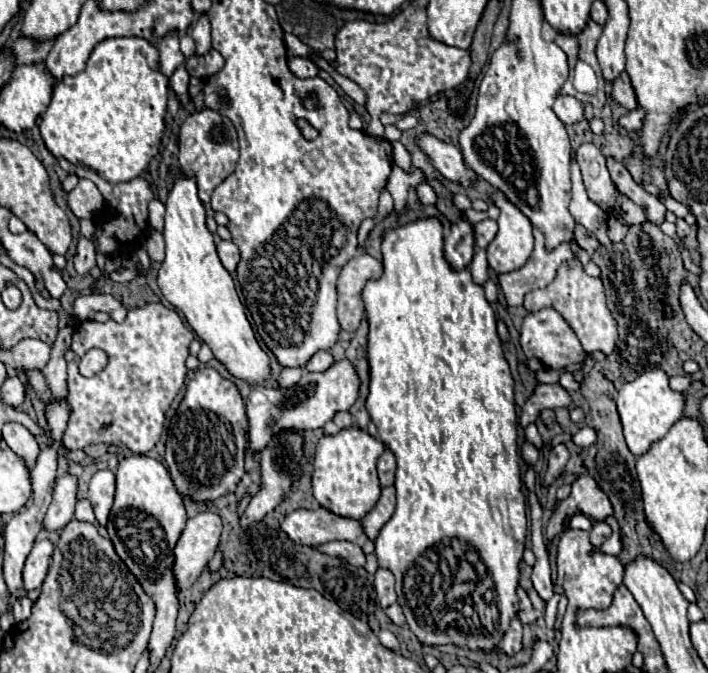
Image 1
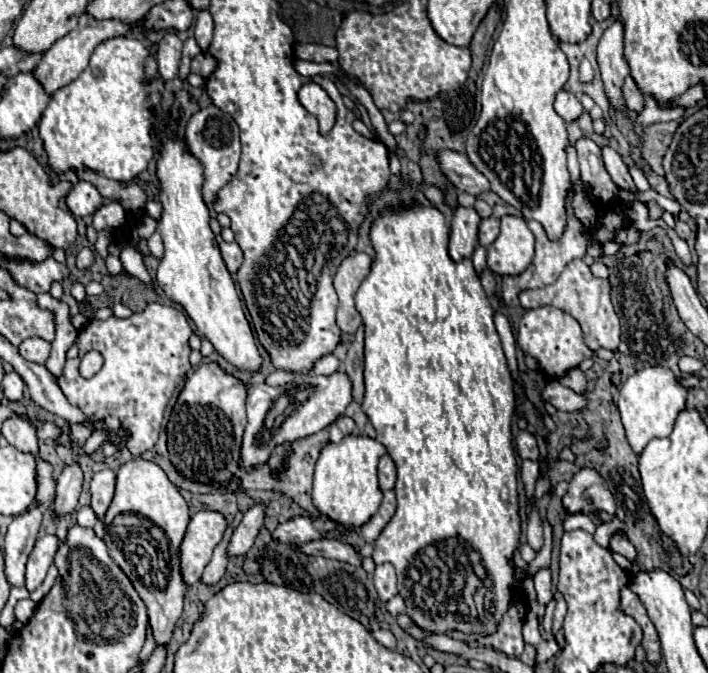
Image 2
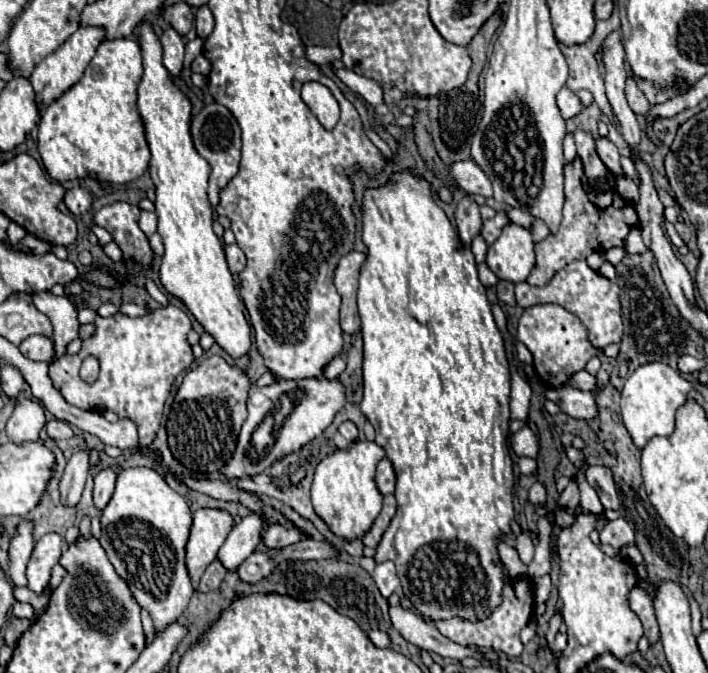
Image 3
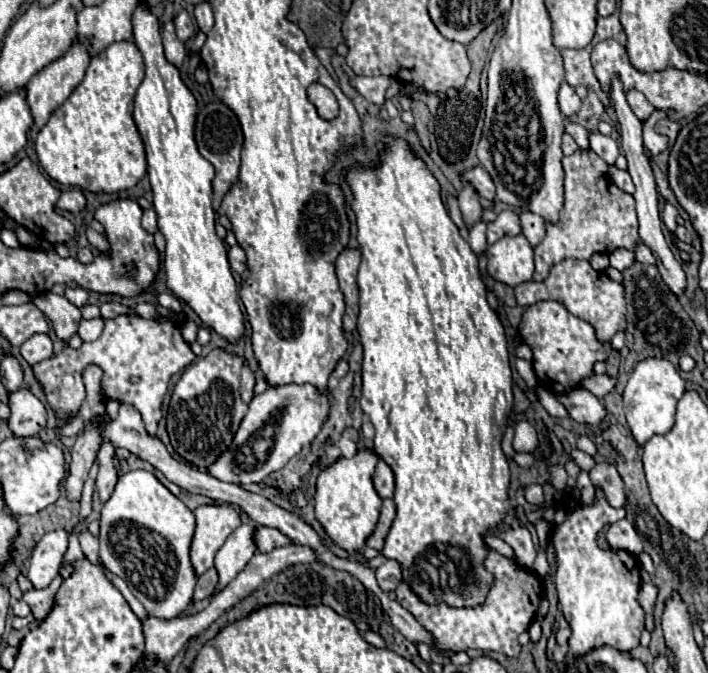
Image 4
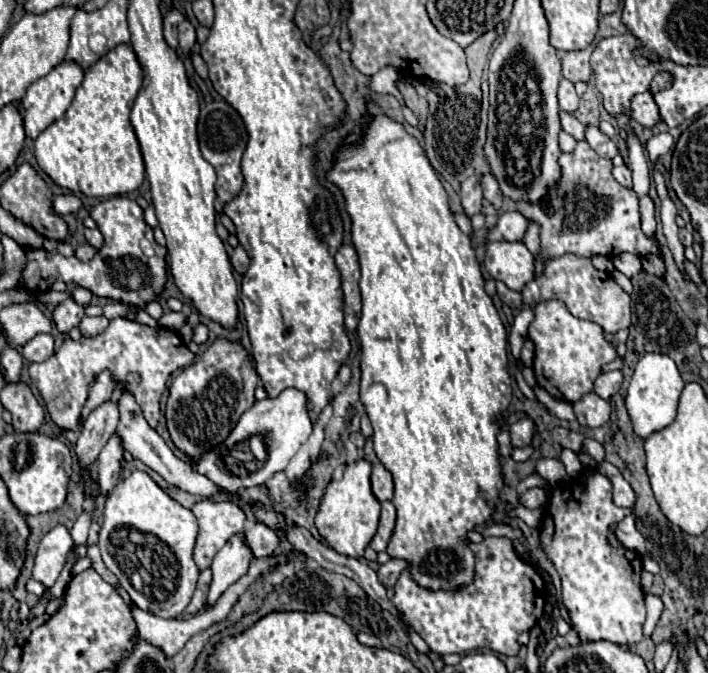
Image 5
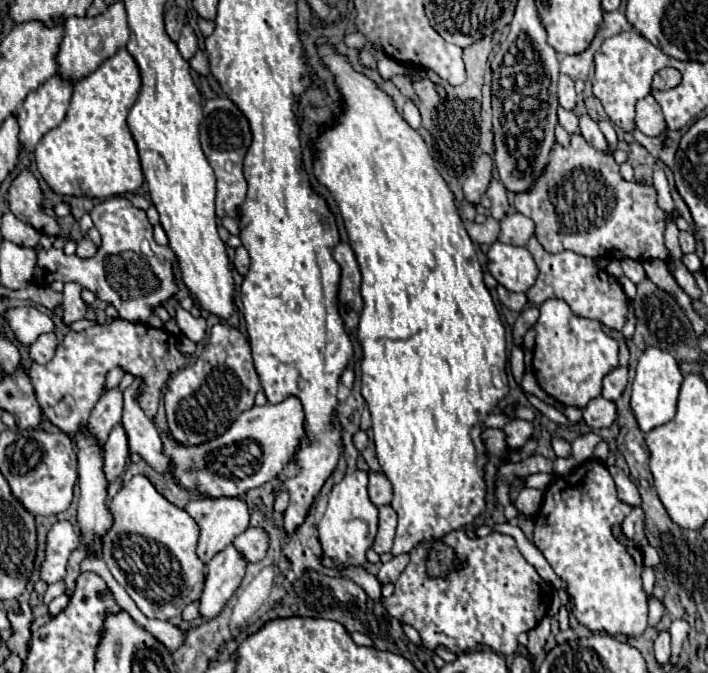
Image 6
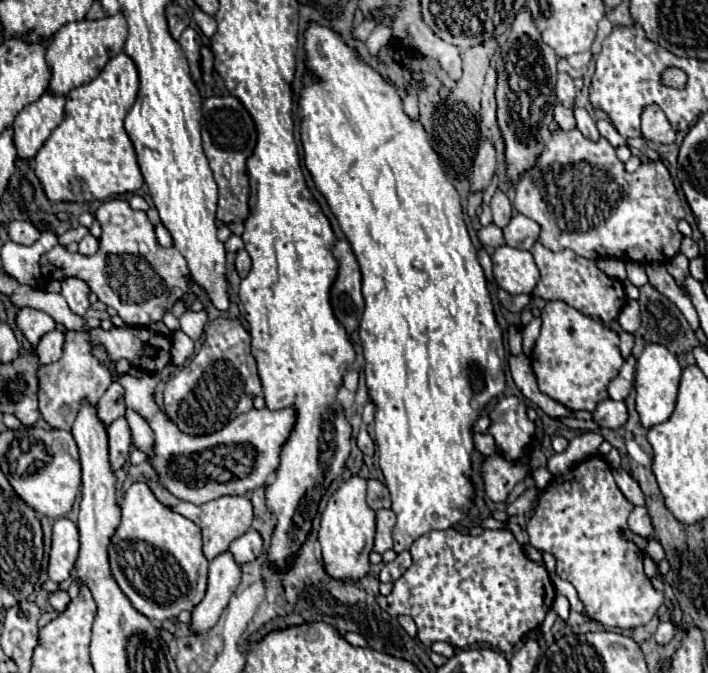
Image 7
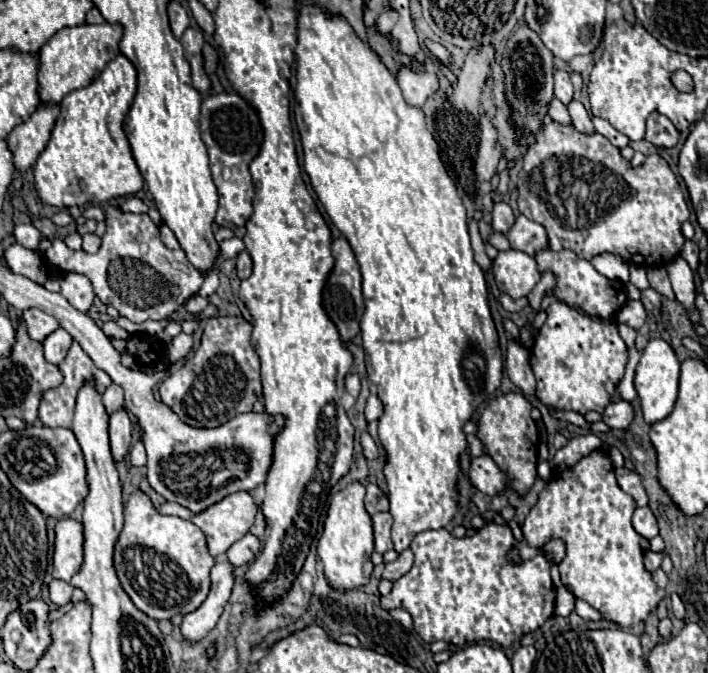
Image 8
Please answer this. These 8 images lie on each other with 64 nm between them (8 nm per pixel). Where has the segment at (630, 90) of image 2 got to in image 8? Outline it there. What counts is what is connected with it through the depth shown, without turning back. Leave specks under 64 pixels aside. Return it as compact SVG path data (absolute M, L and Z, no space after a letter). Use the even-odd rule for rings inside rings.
M650 114L646 122L646 140L658 148L674 148L680 140L680 132L662 114Z

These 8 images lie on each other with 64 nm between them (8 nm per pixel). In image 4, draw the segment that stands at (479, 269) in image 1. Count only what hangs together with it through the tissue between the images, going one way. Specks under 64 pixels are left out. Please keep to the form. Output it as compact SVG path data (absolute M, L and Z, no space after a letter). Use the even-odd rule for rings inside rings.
M478 220L472 228L470 228L470 232L468 232L468 244L470 244L470 248L476 252L476 254L480 254L480 252L484 252L486 250L486 222L484 220Z

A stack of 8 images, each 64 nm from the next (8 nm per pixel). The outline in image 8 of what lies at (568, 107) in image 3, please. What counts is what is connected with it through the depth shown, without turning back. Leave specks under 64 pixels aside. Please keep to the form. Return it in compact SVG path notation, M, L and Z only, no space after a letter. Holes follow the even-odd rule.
M556 70L554 72L554 96L562 102L568 104L572 100L572 82L570 82L570 74L566 70Z

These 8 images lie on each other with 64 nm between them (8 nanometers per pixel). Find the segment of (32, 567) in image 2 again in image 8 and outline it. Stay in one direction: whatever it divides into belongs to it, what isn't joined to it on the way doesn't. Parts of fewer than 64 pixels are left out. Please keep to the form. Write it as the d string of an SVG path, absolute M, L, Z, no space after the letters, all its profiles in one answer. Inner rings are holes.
M62 518L56 524L54 546L54 578L70 580L84 564L84 528L72 518Z

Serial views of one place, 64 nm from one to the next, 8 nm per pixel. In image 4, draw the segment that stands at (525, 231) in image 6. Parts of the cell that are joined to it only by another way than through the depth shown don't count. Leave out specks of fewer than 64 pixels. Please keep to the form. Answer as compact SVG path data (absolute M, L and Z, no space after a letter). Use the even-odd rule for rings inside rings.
M504 210L494 222L488 222L488 244L496 242L500 236L518 236L522 234L520 218L516 210Z

